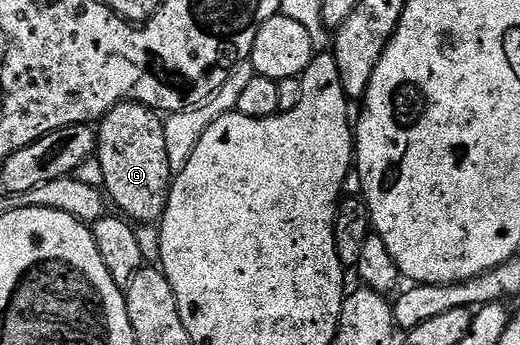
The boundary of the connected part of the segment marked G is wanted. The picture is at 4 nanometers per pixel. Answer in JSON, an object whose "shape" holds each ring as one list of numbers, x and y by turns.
{"shape":[[123,101,100,118,94,157,102,167,102,186,107,200,117,205,127,220,141,226,159,222,166,211,173,171,166,151,165,118,137,101]]}

